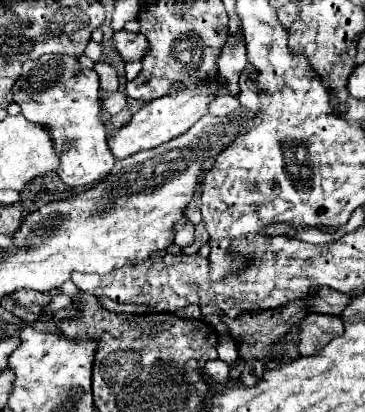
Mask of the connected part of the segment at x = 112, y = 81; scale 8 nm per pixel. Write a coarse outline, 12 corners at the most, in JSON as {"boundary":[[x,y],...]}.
{"boundary":[[96,61],[94,71],[100,87],[106,91],[118,89],[116,69],[106,61]]}

